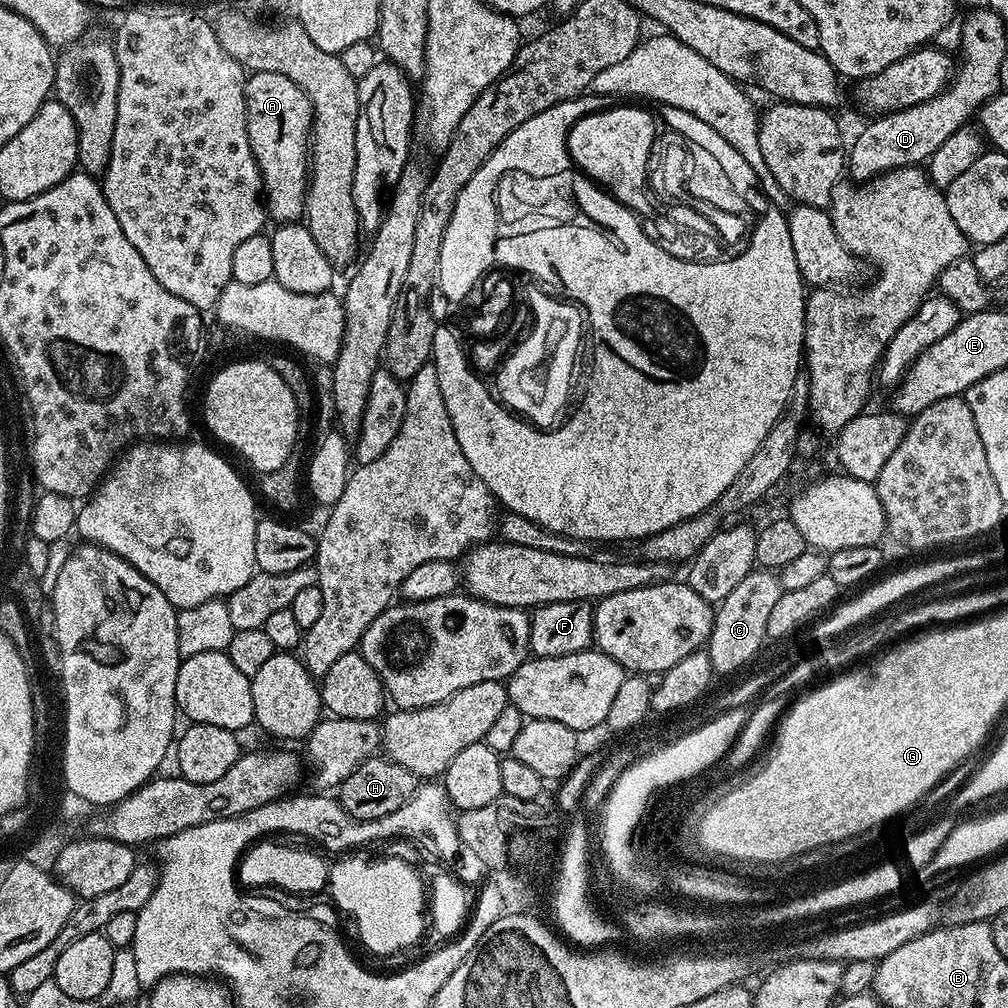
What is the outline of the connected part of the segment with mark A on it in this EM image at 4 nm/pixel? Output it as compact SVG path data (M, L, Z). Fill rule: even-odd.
M253 71L244 82L246 130L250 150L264 180L264 203L277 225L291 224L304 215L304 200L310 183L312 103L286 74Z

